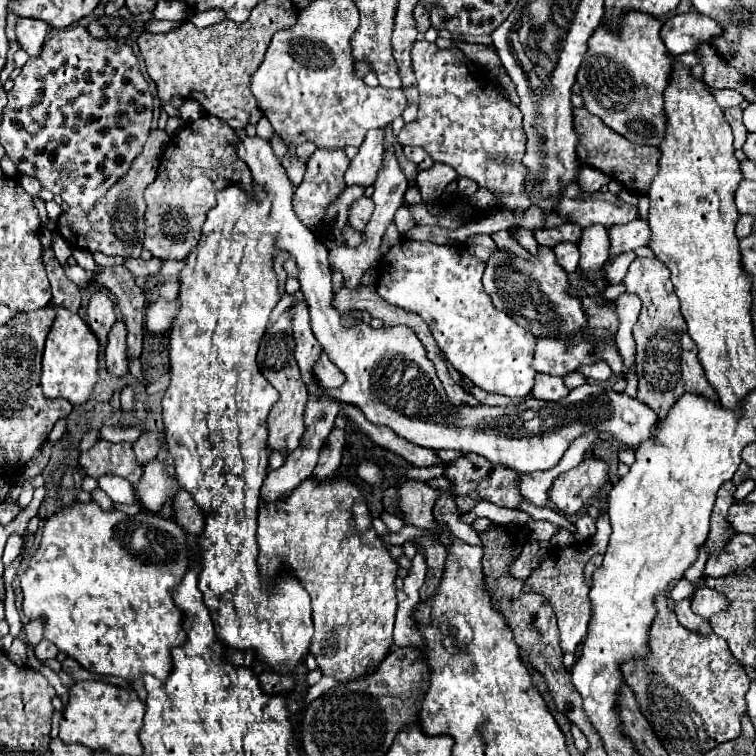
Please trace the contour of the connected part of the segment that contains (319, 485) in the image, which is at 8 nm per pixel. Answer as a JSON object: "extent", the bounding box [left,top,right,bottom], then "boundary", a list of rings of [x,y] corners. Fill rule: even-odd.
{"extent":[256,476,398,680],"boundary":[[[310,476],[302,482],[302,486],[298,486],[298,490],[294,490],[294,494],[290,494],[290,498],[282,498],[282,502],[260,502],[256,540],[260,548],[260,574],[270,578],[284,564],[296,572],[312,596],[312,618],[316,630],[312,636],[310,654],[316,656],[320,670],[338,680],[356,680],[372,674],[386,658],[392,642],[396,614],[394,580],[398,574],[398,564],[372,526],[372,516],[360,486],[348,476],[332,476],[326,480]]]}

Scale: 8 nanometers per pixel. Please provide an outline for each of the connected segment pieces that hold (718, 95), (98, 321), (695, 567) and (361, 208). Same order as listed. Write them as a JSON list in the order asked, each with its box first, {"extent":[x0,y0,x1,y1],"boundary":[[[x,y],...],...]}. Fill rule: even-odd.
[{"extent":[710,88,742,108],"boundary":[[[722,88],[722,90],[710,90],[710,94],[714,96],[714,100],[718,102],[720,108],[730,108],[730,106],[738,106],[742,102],[742,94],[730,88]]]},{"extent":[86,290,116,342],"boundary":[[[96,290],[92,294],[86,312],[88,312],[90,328],[96,332],[96,336],[102,342],[106,342],[106,334],[112,328],[112,324],[116,322],[116,306],[114,306],[112,298],[106,294],[106,290]]]},{"extent":[684,548,708,584],"boundary":[[[699,548],[698,550],[698,558],[696,562],[686,570],[686,574],[684,574],[684,580],[688,580],[690,584],[698,584],[698,580],[704,576],[704,568],[708,556],[704,550],[704,548]]]},{"extent":[350,196,374,232],"boundary":[[[362,196],[362,200],[356,200],[352,204],[352,214],[350,214],[350,226],[358,232],[362,232],[362,228],[366,228],[366,222],[370,220],[370,214],[374,212],[374,202],[372,198]]]}]

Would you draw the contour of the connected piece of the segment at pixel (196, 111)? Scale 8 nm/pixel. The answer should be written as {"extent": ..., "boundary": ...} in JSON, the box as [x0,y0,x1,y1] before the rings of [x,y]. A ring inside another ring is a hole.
{"extent":[178,99,204,122],"boundary":[[[186,99],[184,103],[178,108],[179,116],[184,122],[193,122],[204,114],[202,106],[195,100]]]}

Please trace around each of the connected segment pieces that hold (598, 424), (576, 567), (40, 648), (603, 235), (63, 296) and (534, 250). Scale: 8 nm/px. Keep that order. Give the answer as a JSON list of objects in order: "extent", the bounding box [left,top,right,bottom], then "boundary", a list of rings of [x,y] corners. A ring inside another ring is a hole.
[{"extent":[234,134,658,472],"boundary":[[[244,134],[238,138],[238,142],[234,142],[234,148],[236,148],[238,156],[250,166],[254,182],[258,186],[262,186],[266,192],[274,192],[274,204],[272,204],[270,216],[282,226],[278,232],[276,246],[282,250],[288,250],[292,254],[292,258],[296,260],[296,264],[300,268],[300,278],[298,278],[300,290],[304,292],[306,302],[310,306],[308,310],[310,310],[312,332],[314,332],[316,340],[320,342],[322,350],[326,350],[326,354],[330,354],[330,360],[346,374],[346,382],[340,388],[325,389],[329,396],[332,394],[340,402],[358,406],[370,422],[390,426],[396,434],[400,434],[408,442],[414,442],[418,446],[432,448],[432,450],[456,448],[456,450],[462,450],[464,454],[474,452],[474,454],[480,454],[494,464],[514,466],[518,472],[536,472],[536,470],[554,468],[558,464],[558,460],[564,456],[564,452],[568,450],[568,446],[578,436],[590,434],[590,430],[596,432],[600,438],[608,436],[626,448],[638,448],[642,442],[652,438],[652,430],[658,426],[658,416],[654,414],[654,410],[650,410],[650,406],[646,406],[638,398],[628,396],[626,392],[614,392],[606,386],[590,384],[590,382],[570,390],[568,396],[564,396],[562,400],[556,400],[556,402],[528,398],[528,400],[522,400],[518,404],[508,404],[508,406],[498,406],[498,408],[462,404],[460,410],[456,410],[446,398],[442,382],[436,376],[436,368],[434,368],[432,360],[428,358],[424,344],[420,342],[420,338],[416,336],[416,332],[410,326],[392,326],[392,328],[378,328],[376,330],[362,321],[353,328],[342,326],[340,312],[338,312],[338,308],[334,308],[334,292],[332,292],[332,282],[330,282],[332,270],[328,264],[328,248],[324,244],[320,244],[316,240],[316,236],[294,214],[294,210],[292,210],[294,184],[290,182],[290,178],[286,176],[286,170],[282,168],[282,164],[274,156],[270,142],[260,138],[260,136],[246,136]]]},{"extent":[522,514,610,652],"boundary":[[[608,514],[600,516],[598,532],[590,540],[574,542],[574,544],[570,544],[566,548],[560,548],[560,550],[550,550],[550,554],[540,562],[540,566],[536,570],[532,570],[532,574],[524,580],[522,590],[540,592],[546,598],[546,602],[552,606],[552,610],[556,614],[556,620],[558,620],[560,646],[562,646],[564,652],[574,652],[576,646],[580,644],[580,640],[586,636],[586,626],[588,626],[588,620],[590,620],[590,600],[588,600],[588,590],[590,588],[584,582],[582,570],[594,554],[604,554],[604,550],[608,546],[610,520],[606,516]]]},{"extent":[34,640,58,660],"boundary":[[[42,640],[40,644],[36,644],[36,646],[34,646],[34,650],[36,650],[36,656],[38,656],[40,660],[56,658],[56,654],[58,654],[58,648],[56,648],[50,640]]]},{"extent":[578,226,610,278],"boundary":[[[604,226],[586,228],[582,232],[578,248],[580,248],[580,270],[590,278],[598,276],[604,262],[608,260],[608,250],[610,250],[608,230]]]},{"extent":[44,250,80,310],"boundary":[[[44,250],[44,266],[48,272],[48,280],[52,286],[52,304],[68,306],[68,310],[80,310],[80,292],[74,282],[70,282],[58,264],[52,250]]]},{"extent":[516,228,540,254],"boundary":[[[520,228],[520,232],[516,232],[516,240],[518,240],[518,242],[520,242],[520,244],[526,248],[526,250],[530,250],[531,254],[538,254],[540,244],[536,242],[534,232],[530,232],[530,230],[526,230],[526,228]]]}]

